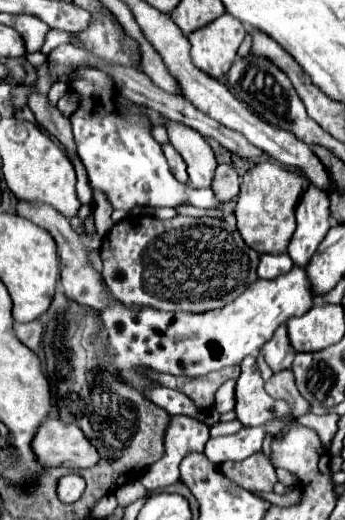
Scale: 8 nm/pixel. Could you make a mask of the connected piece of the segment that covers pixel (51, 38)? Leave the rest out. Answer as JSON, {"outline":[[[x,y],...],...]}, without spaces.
{"outline":[[[51,29],[46,36],[46,40],[40,52],[44,55],[48,55],[53,49],[57,48],[58,46],[71,43],[72,36],[73,34],[70,34],[69,32]]]}

